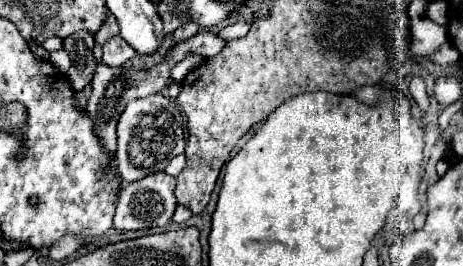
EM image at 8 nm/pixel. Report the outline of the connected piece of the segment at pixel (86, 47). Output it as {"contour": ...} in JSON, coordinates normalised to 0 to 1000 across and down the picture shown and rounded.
{"contour":[[[188,113],[153,128],[136,150],[136,188],[153,218],[153,263],[145,271],[145,286],[158,316],[158,338],[179,338],[201,293],[210,248],[210,226],[201,218],[201,173],[201,128]]]}

